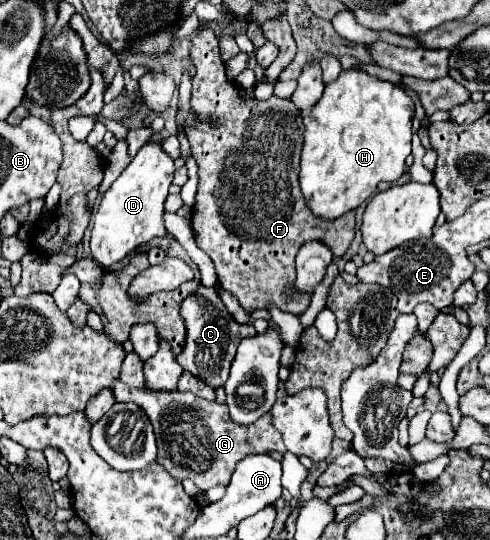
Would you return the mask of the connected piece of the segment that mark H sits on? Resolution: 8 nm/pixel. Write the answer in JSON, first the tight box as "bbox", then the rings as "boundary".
{"bbox":[292,61,414,219],"boundary":[[[308,61],[298,77],[298,89],[292,101],[302,111],[316,103],[310,113],[304,115],[306,129],[300,161],[302,195],[314,215],[336,219],[366,201],[380,181],[396,181],[402,177],[406,157],[412,151],[410,127],[414,101],[400,87],[368,75],[362,69],[348,69],[324,89],[320,63]]]}

